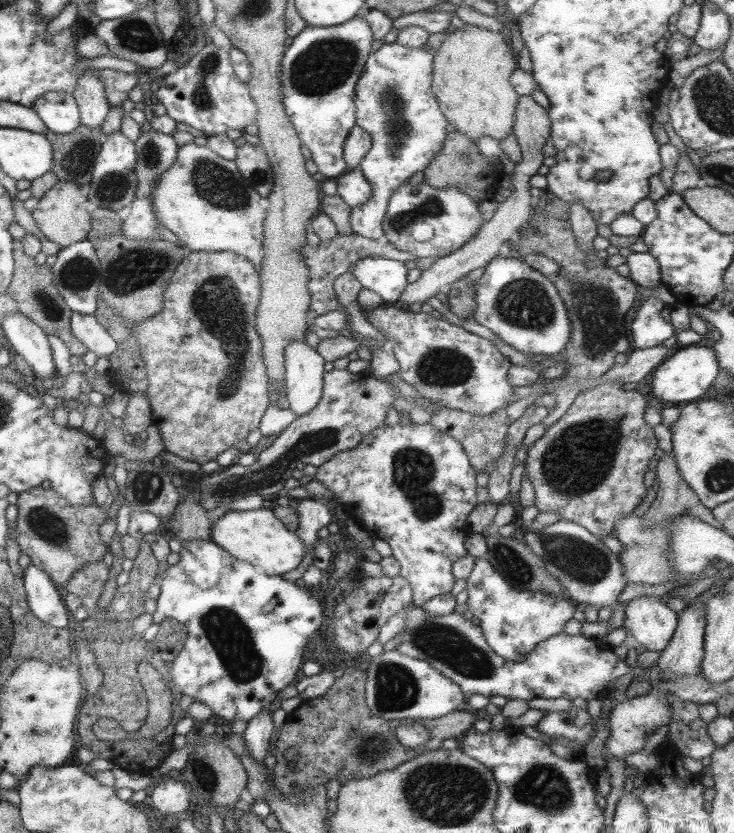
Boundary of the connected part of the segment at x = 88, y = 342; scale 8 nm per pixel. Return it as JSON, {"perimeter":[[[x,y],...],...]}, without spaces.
{"perimeter":[[[71,312],[70,328],[72,336],[86,347],[86,351],[95,353],[97,358],[107,358],[116,352],[116,343],[92,315]]]}

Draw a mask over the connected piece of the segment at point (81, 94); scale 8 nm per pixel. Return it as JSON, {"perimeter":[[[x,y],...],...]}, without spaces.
{"perimeter":[[[83,74],[77,80],[72,97],[79,110],[80,125],[89,129],[100,127],[109,110],[103,82],[99,82],[93,74]]]}

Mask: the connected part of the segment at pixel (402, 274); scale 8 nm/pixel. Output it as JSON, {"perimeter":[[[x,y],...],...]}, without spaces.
{"perimeter":[[[363,256],[349,266],[349,273],[363,289],[373,290],[384,304],[396,302],[407,286],[407,267],[395,259]]]}

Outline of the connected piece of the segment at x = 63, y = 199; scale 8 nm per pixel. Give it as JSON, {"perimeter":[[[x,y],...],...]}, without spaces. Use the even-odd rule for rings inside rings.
{"perimeter":[[[57,181],[38,200],[35,208],[30,212],[39,232],[60,248],[86,239],[91,230],[91,216],[86,211],[87,198],[84,189],[73,182]]]}

